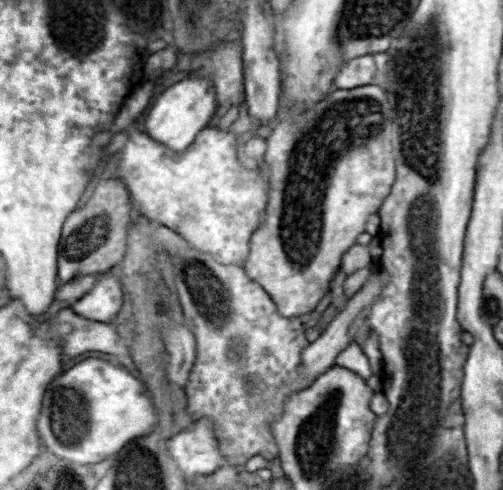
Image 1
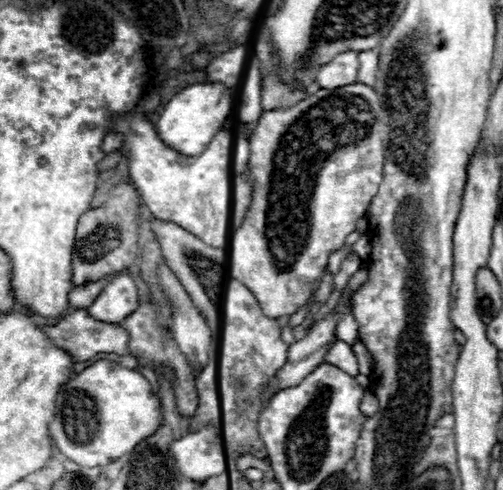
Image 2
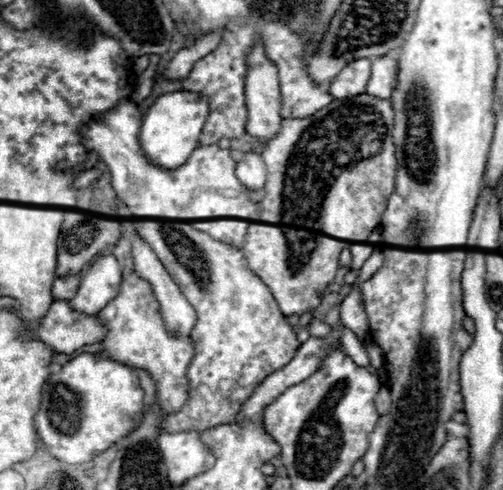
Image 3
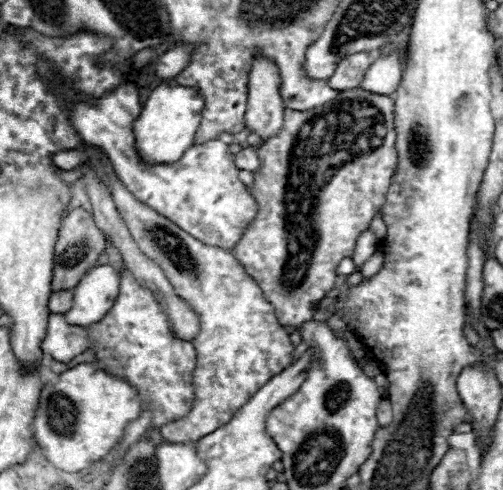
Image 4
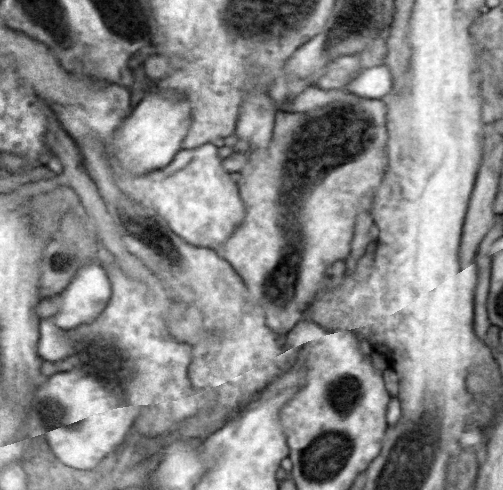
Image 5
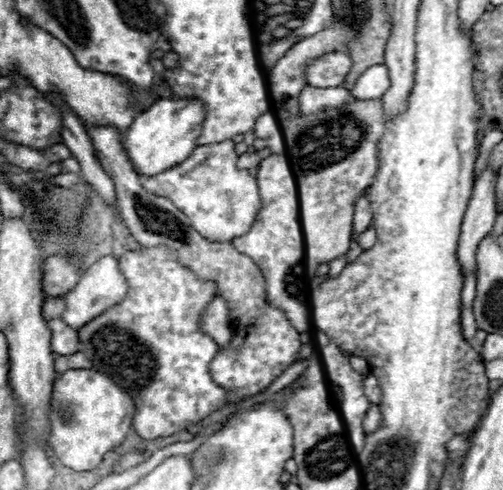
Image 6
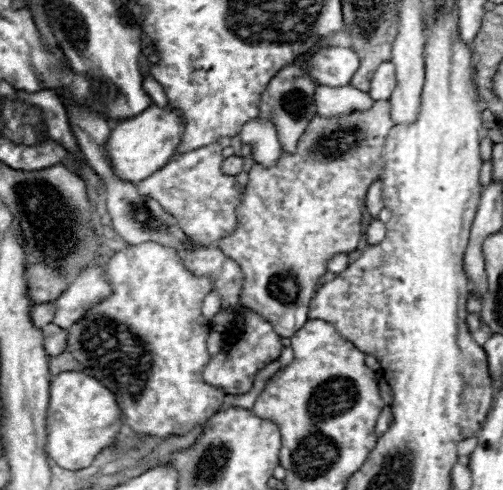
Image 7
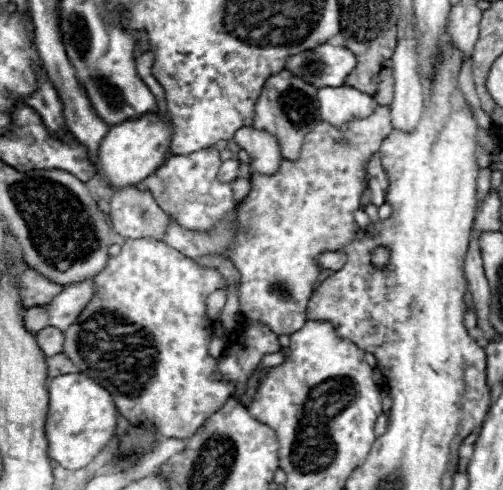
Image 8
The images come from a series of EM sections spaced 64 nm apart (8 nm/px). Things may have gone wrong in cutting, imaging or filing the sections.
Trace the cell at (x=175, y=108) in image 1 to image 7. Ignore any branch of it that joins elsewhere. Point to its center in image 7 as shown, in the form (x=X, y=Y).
(x=139, y=146)

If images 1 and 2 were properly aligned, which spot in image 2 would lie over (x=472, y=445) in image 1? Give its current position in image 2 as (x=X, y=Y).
(x=462, y=444)

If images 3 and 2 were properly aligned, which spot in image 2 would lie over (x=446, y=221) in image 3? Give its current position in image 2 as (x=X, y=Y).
(x=435, y=209)

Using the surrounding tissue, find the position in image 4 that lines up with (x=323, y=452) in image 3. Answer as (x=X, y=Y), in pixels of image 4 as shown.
(x=323, y=458)

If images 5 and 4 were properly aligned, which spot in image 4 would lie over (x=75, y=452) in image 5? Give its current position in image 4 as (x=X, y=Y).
(x=67, y=455)

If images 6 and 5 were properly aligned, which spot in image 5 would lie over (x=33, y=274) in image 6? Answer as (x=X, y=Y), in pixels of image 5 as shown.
(x=21, y=278)

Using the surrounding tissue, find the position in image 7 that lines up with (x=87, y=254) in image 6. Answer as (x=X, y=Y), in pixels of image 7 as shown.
(x=80, y=255)

